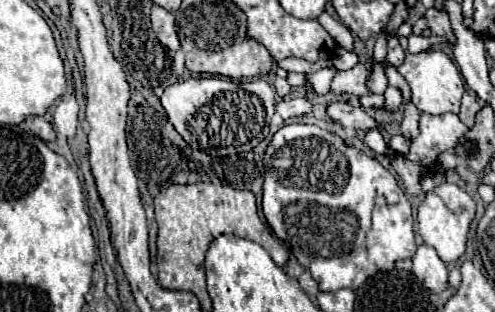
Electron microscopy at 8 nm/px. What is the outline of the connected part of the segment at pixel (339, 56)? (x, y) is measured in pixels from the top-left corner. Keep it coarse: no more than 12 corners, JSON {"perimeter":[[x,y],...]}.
{"perimeter":[[344,48],[336,50],[332,66],[350,70],[358,64],[358,56]]}

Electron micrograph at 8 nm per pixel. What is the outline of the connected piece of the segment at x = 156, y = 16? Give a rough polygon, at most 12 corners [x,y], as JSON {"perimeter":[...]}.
{"perimeter":[[152,4],[152,28],[162,46],[180,50],[174,14]]}

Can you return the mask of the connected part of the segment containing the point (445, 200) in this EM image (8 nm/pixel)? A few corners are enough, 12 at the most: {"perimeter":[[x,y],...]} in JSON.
{"perimeter":[[444,182],[418,208],[418,234],[446,264],[466,250],[474,200]]}

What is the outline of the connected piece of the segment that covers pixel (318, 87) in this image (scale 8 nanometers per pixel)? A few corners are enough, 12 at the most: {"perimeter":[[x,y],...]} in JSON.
{"perimeter":[[334,70],[310,74],[310,84],[318,94],[330,92],[330,80]]}

